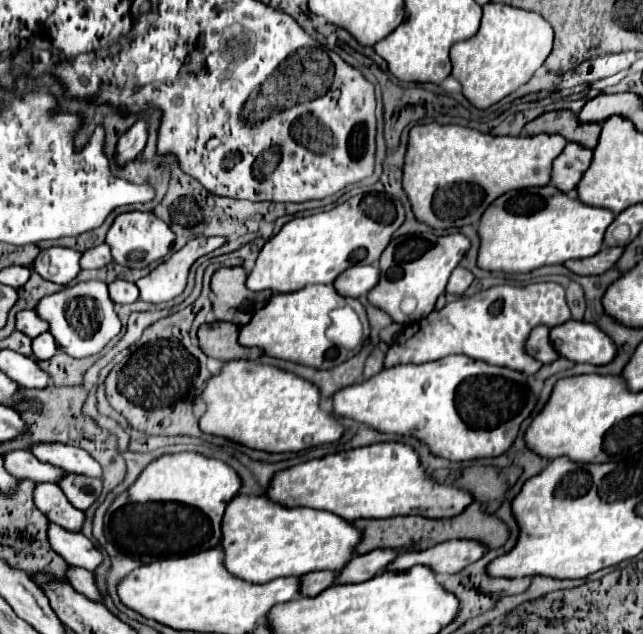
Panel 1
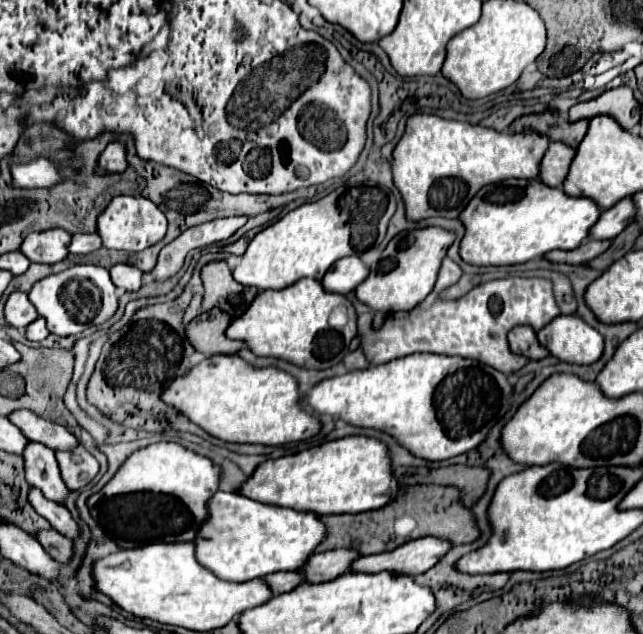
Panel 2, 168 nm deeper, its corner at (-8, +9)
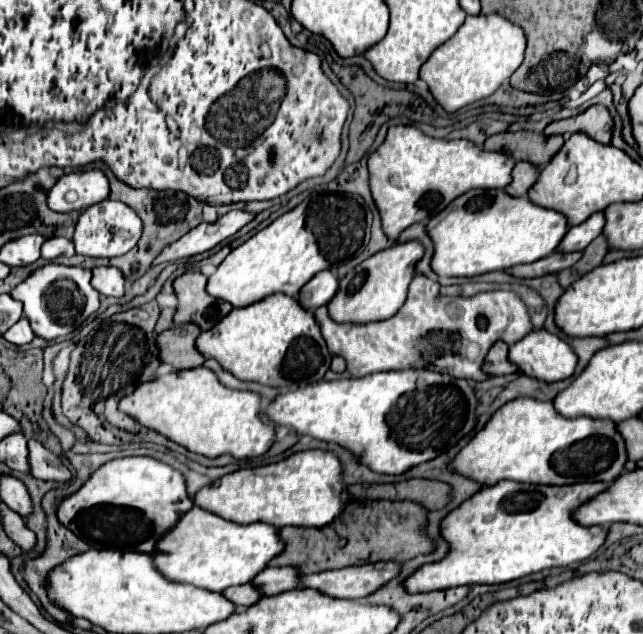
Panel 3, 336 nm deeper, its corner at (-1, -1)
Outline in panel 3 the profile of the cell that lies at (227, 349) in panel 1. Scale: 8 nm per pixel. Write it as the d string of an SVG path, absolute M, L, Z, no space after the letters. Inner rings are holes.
M183 324L159 334L159 354L163 364L171 364L177 370L197 368L203 364L203 354L195 348L195 338L201 330L195 324Z

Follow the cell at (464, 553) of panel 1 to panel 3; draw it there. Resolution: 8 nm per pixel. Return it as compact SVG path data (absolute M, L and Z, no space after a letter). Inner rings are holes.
M377 562L349 566L341 570L323 570L303 576L303 588L315 588L335 598L365 598L379 586L399 574L399 564Z

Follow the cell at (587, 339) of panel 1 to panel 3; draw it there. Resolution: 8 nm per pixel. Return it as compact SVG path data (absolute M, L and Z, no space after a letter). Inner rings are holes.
M533 330L509 346L509 356L521 374L543 382L565 380L575 372L577 356L559 336L547 330Z

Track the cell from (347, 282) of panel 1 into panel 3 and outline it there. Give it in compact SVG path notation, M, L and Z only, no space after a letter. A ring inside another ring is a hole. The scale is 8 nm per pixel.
M323 270L319 272L315 278L309 280L309 284L303 286L303 290L299 292L297 300L307 308L307 310L315 310L319 306L325 306L337 292L339 288L339 280L331 270Z

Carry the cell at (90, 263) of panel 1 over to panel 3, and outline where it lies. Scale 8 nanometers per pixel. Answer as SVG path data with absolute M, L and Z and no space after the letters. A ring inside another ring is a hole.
M67 238L45 240L43 248L41 248L41 258L45 258L45 260L55 260L57 256L73 256L73 254L75 254L73 244Z

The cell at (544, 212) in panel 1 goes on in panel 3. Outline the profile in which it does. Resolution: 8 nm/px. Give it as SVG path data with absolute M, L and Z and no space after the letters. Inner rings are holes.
M469 190L457 196L445 212L435 214L425 230L433 240L433 272L437 276L471 278L553 254L569 226L565 216L535 206L529 198L513 198L503 190Z

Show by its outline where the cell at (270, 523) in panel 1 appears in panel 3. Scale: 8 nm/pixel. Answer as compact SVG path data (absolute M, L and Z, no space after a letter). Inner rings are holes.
M199 506L185 512L179 524L159 540L159 548L153 552L155 568L169 576L171 582L193 584L209 592L223 592L229 586L251 582L271 558L283 550L277 528L271 524L235 524L227 522Z

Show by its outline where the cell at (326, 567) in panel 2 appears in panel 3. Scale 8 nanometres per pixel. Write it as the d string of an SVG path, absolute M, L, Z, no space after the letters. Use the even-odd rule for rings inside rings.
M265 568L251 582L263 596L275 596L285 590L299 588L299 572L295 568Z

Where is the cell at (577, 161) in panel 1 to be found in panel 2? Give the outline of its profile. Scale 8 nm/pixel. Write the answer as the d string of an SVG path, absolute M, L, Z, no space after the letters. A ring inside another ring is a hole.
M552 142L546 156L542 158L540 180L546 182L548 186L562 188L572 160L574 160L574 148L562 146L562 142Z

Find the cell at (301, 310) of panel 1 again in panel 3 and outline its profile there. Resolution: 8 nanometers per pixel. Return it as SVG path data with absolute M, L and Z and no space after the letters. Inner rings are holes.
M271 294L251 306L231 310L215 328L199 334L197 348L205 358L215 358L235 378L279 390L321 382L331 366L331 354L313 314L303 310L295 298L283 294Z

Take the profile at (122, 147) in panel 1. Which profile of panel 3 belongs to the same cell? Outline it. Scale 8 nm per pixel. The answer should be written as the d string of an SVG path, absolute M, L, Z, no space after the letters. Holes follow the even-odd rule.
M83 170L61 176L47 192L47 206L55 212L83 210L109 196L109 182L101 170Z

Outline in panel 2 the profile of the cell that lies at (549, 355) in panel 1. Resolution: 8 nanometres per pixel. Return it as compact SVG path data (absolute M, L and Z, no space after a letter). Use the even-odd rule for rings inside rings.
M516 326L508 334L508 342L510 342L512 352L522 354L530 360L542 360L542 358L550 356L550 352L540 344L536 330L532 326Z

